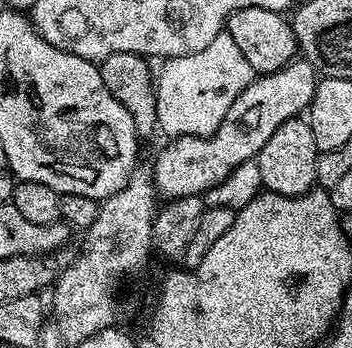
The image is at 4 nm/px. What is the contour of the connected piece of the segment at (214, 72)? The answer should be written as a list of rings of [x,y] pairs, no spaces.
[[[227,32],[214,36],[214,41],[206,44],[202,52],[194,52],[190,56],[178,56],[169,58],[163,63],[164,66],[158,70],[158,77],[155,79],[156,87],[156,124],[159,133],[168,134],[169,139],[185,138],[208,138],[222,124],[222,116],[230,112],[230,104],[238,100],[238,96],[245,90],[253,80],[250,64],[246,64],[246,56],[238,49],[238,44]]]

